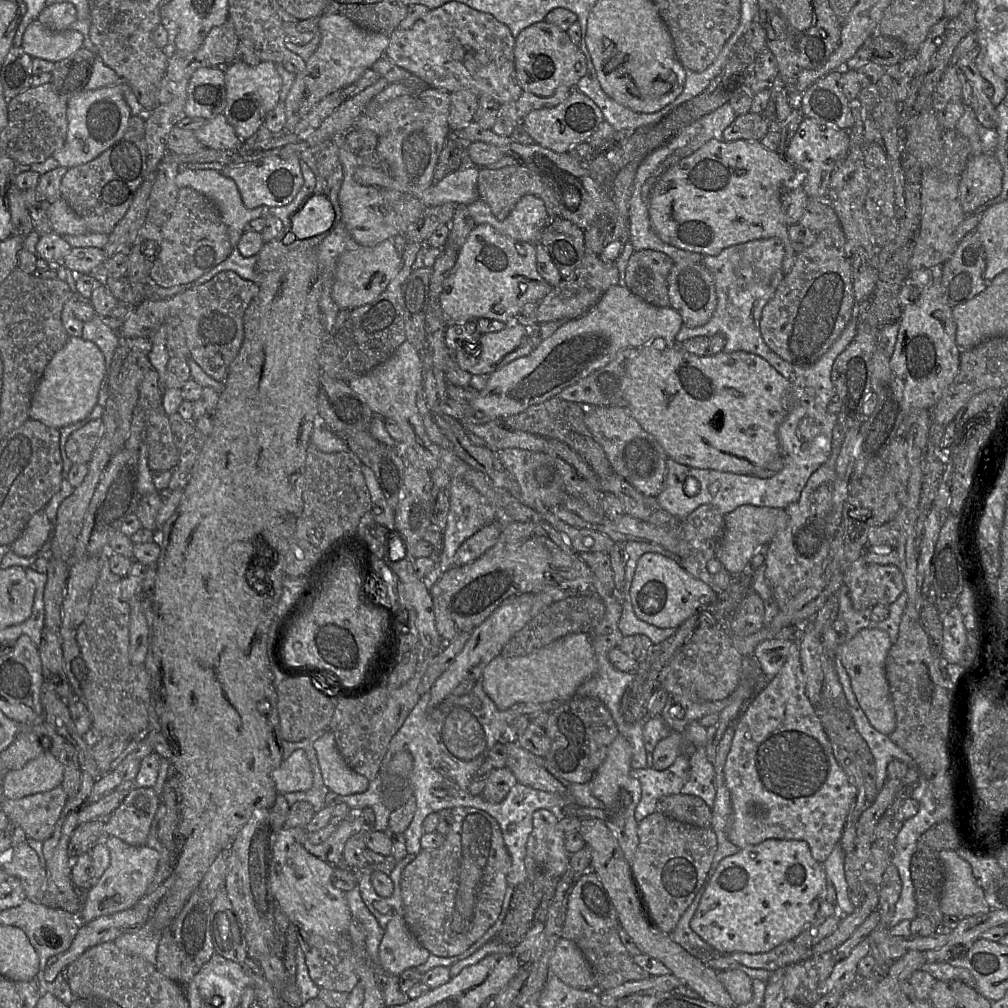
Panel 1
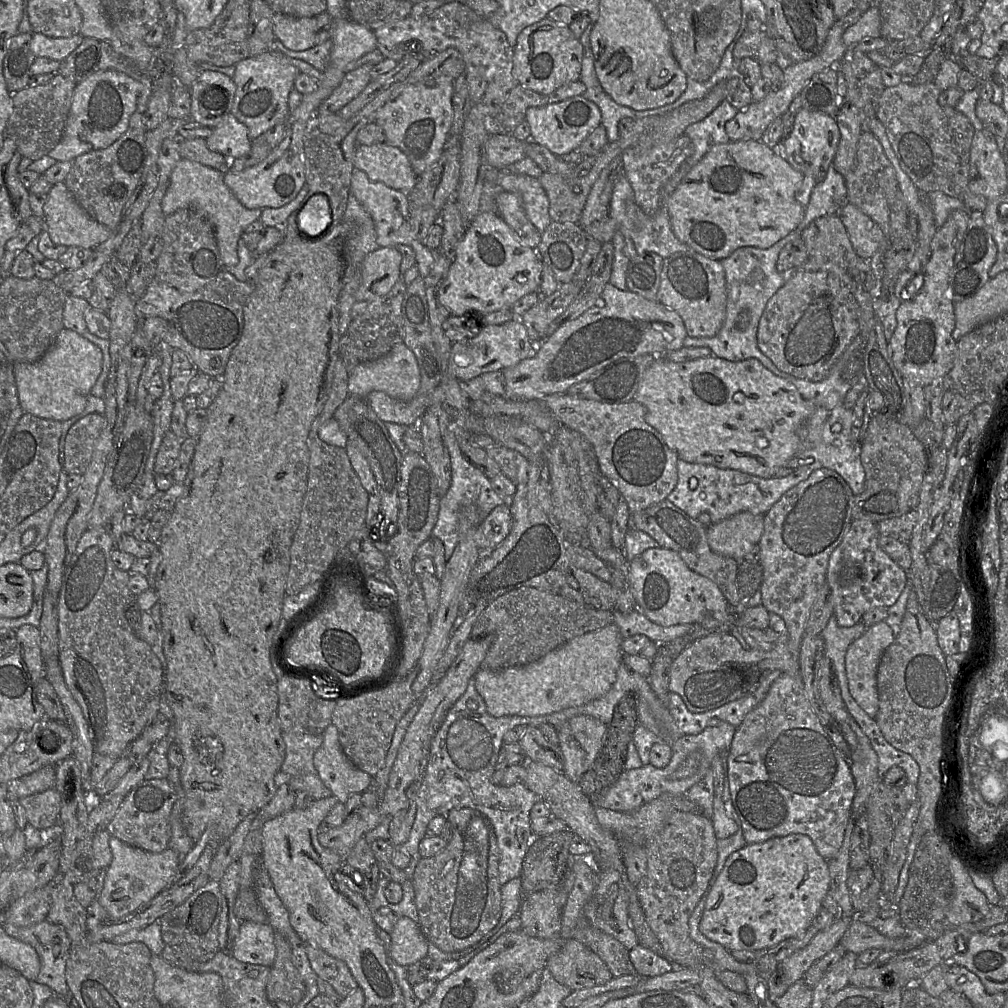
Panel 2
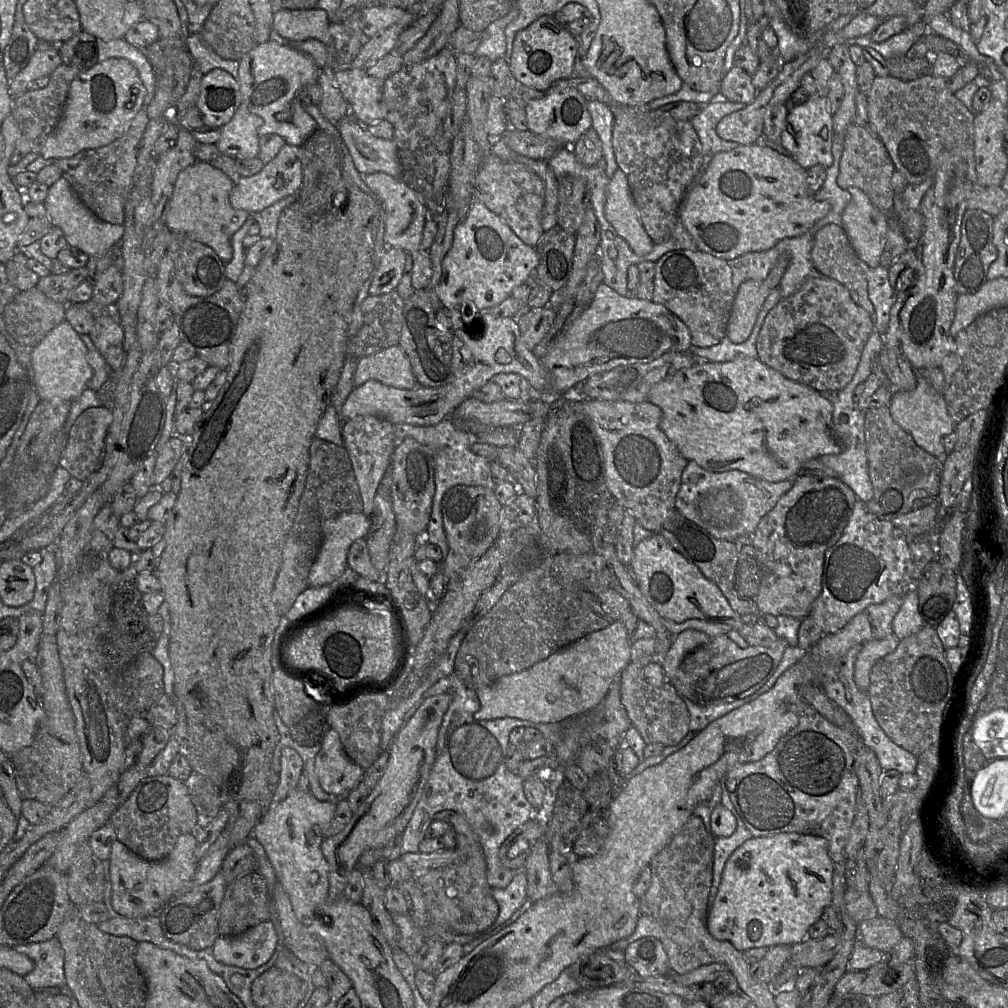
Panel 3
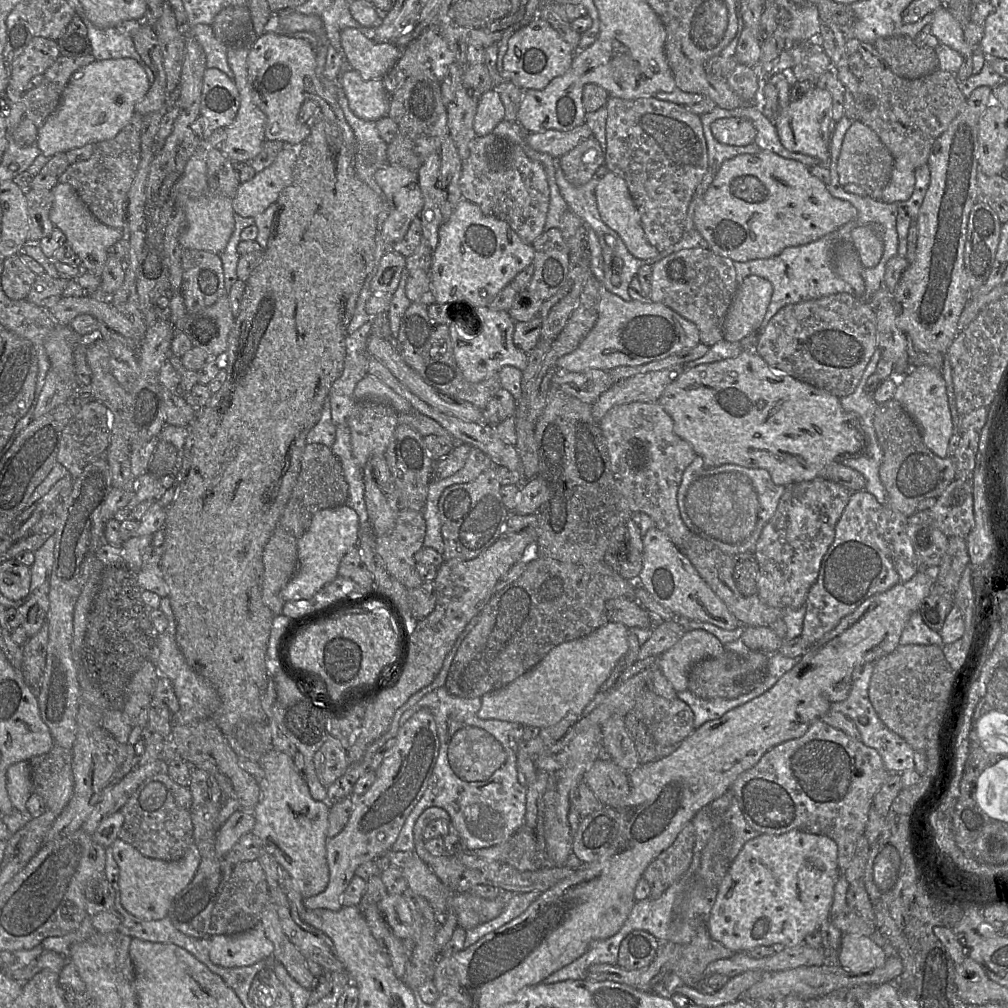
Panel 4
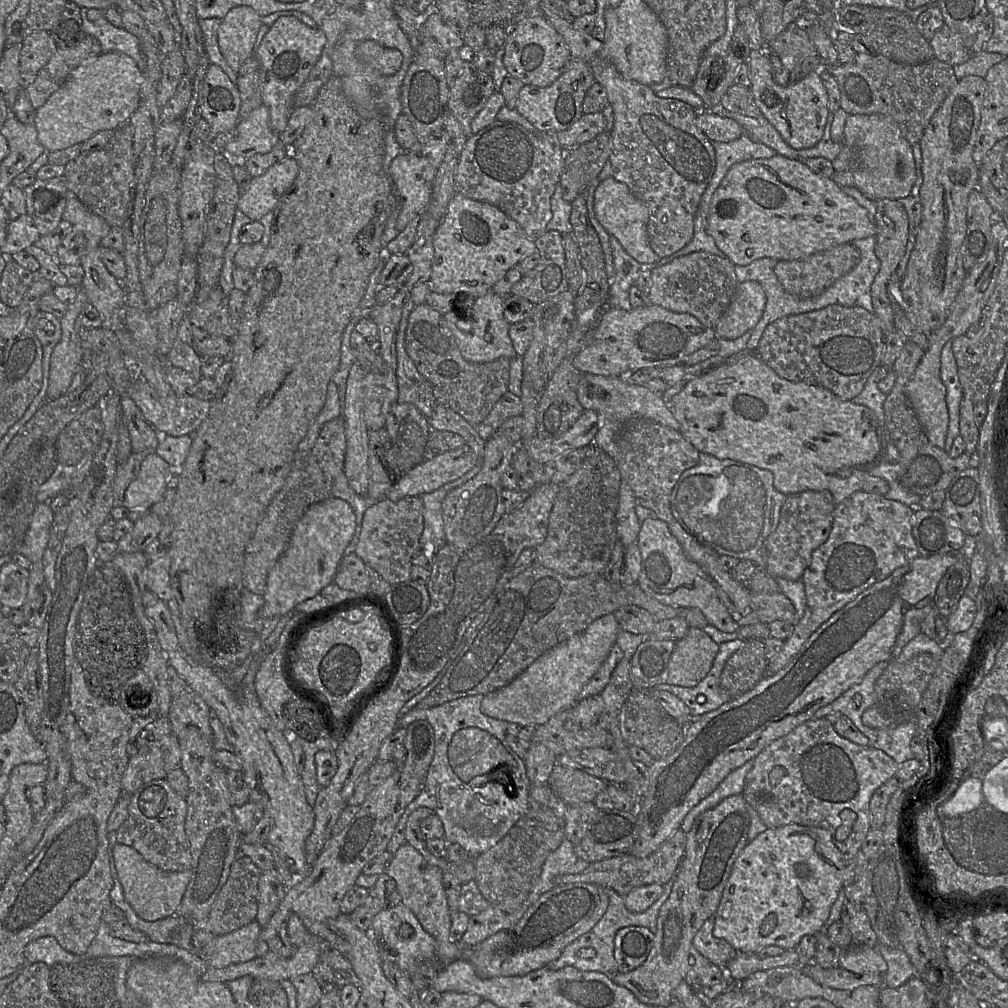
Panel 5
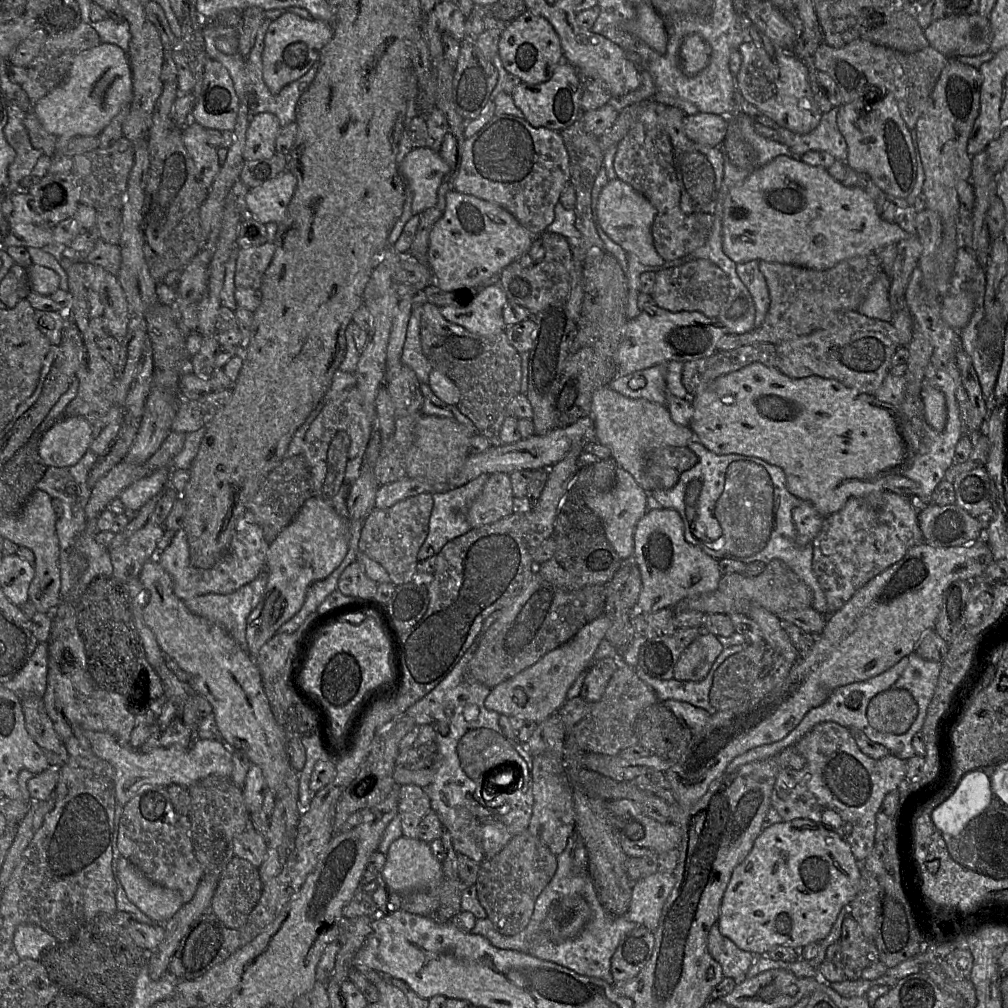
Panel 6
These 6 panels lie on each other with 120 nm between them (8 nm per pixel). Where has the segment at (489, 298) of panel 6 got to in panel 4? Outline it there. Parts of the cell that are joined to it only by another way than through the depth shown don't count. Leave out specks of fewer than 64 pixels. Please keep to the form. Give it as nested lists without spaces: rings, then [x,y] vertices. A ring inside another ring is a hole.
[[[488,306],[478,307],[476,318],[469,322],[461,316],[459,324],[449,325],[452,347],[456,362],[464,378],[470,383],[479,383],[499,373],[505,366],[513,366],[523,371],[528,362],[528,354],[519,350],[513,342],[515,322],[507,311],[495,311]]]

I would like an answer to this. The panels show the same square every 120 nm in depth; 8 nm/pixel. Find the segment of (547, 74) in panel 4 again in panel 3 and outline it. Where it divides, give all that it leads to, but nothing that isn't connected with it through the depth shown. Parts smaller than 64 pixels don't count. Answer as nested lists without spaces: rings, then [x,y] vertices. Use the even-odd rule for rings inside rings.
[[[542,16],[516,34],[508,66],[518,83],[547,91],[559,80],[576,77],[573,75],[578,49],[579,37],[575,37],[553,16]]]

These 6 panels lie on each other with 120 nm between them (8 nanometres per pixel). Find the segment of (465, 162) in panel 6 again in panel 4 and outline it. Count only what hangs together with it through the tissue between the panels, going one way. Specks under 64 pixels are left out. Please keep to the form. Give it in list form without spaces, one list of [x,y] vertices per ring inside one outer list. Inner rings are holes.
[[[493,132],[476,136],[468,158],[462,161],[459,187],[463,198],[479,205],[485,214],[506,221],[525,243],[532,244],[545,232],[550,203],[546,172],[541,163],[530,159],[511,139]]]

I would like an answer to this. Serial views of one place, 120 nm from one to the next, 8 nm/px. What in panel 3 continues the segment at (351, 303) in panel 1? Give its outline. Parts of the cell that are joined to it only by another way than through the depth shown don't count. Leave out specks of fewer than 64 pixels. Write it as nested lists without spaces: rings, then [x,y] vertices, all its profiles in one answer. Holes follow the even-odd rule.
[[[401,248],[386,251],[369,287],[369,295],[382,296],[395,290],[403,274],[405,260],[406,253]]]

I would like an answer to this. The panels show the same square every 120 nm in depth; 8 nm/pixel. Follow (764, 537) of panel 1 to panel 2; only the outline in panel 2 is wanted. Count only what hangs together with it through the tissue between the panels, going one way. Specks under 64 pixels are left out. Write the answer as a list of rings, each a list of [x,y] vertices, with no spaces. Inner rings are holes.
[[[744,511],[711,524],[707,540],[715,553],[740,562],[758,545],[763,531],[764,515]]]

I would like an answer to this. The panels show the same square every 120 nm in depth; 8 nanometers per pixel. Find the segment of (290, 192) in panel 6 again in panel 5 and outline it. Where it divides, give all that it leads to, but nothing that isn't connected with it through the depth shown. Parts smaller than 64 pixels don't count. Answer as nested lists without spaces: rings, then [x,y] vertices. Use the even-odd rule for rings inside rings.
[[[291,154],[272,165],[263,175],[251,179],[240,195],[237,208],[253,221],[273,211],[281,197],[292,187],[298,163]]]

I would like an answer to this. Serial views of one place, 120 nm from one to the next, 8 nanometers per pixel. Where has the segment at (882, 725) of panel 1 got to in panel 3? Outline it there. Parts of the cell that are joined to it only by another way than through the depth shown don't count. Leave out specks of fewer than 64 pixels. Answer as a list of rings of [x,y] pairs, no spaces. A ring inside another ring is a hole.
[[[894,633],[878,640],[870,640],[862,644],[854,665],[854,681],[857,687],[868,693],[870,673],[873,666],[884,656],[892,653],[900,640]]]

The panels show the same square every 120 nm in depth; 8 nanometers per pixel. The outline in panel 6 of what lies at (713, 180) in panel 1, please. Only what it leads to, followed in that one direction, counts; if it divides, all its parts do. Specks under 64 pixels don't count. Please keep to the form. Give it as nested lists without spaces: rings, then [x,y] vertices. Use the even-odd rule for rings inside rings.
[[[778,156],[766,165],[751,171],[741,184],[729,191],[724,198],[722,206],[722,251],[735,264],[757,261],[825,271],[842,261],[875,253],[881,248],[897,244],[907,236],[908,234],[897,223],[886,222],[878,216],[873,200],[863,190],[845,187],[833,179],[823,167],[810,166],[803,163],[800,158],[788,156]]]

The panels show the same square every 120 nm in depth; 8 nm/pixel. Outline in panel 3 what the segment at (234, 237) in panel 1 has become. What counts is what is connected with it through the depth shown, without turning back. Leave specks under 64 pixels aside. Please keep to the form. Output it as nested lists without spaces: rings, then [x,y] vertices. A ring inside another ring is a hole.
[[[197,160],[178,174],[167,205],[166,225],[169,230],[183,233],[188,238],[209,246],[224,263],[233,256],[231,239],[234,233],[250,215],[231,205],[230,192],[233,185],[224,172]]]

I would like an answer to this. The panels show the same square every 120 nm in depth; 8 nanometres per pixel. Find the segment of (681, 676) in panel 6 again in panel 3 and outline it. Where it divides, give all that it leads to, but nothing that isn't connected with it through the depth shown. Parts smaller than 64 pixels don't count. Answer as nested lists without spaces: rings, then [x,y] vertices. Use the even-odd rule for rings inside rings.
[[[687,629],[679,633],[674,638],[665,656],[659,661],[665,672],[666,680],[670,682],[676,675],[684,658],[701,645],[707,643],[710,638],[706,633],[695,629]]]

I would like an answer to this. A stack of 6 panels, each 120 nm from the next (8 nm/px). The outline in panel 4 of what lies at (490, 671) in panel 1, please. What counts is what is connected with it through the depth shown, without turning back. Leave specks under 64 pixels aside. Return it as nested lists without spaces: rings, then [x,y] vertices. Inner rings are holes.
[[[608,621],[591,633],[578,639],[561,643],[551,649],[543,659],[530,670],[500,689],[481,697],[481,708],[477,712],[480,719],[497,719],[520,723],[538,728],[549,727],[568,715],[579,714],[600,691],[619,660],[628,650],[628,630],[620,622]]]

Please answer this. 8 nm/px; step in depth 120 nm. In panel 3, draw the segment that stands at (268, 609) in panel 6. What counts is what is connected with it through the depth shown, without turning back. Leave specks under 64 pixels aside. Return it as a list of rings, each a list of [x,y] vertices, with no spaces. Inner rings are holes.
[[[342,513],[326,520],[322,525],[321,546],[309,571],[308,585],[318,587],[330,584],[338,579],[348,566],[347,554],[350,546],[356,540],[366,538],[370,526],[370,518],[363,513]]]

